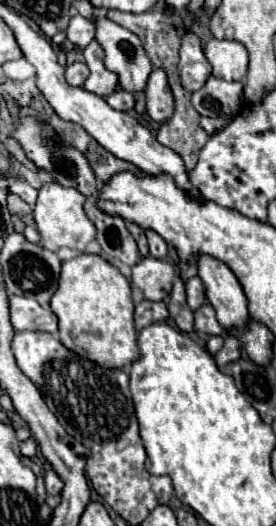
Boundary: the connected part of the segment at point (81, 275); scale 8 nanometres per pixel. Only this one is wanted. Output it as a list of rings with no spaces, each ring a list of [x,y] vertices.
[[[83,252],[61,264],[61,276],[57,292],[51,298],[51,308],[59,318],[61,342],[79,356],[107,368],[125,368],[139,358],[131,284],[119,268],[101,254]]]

